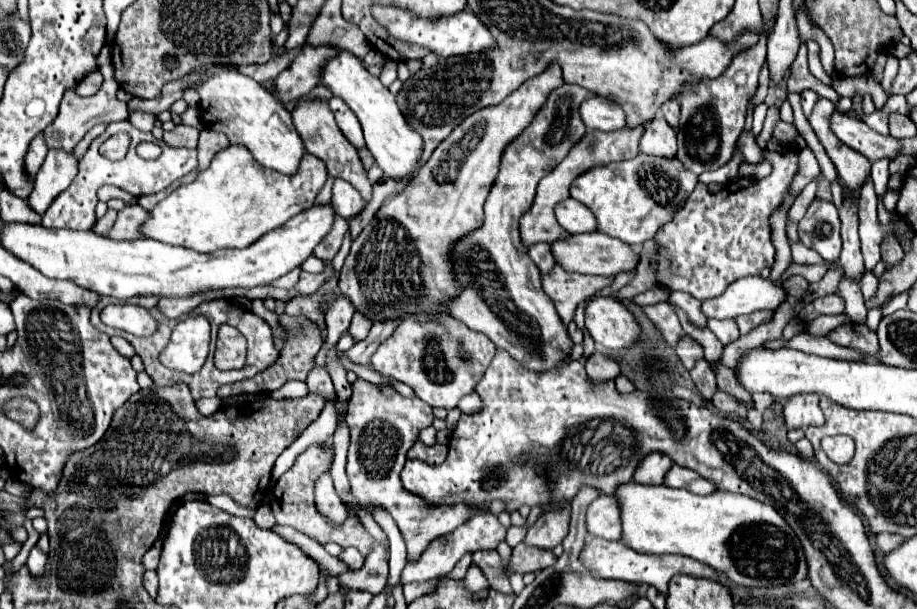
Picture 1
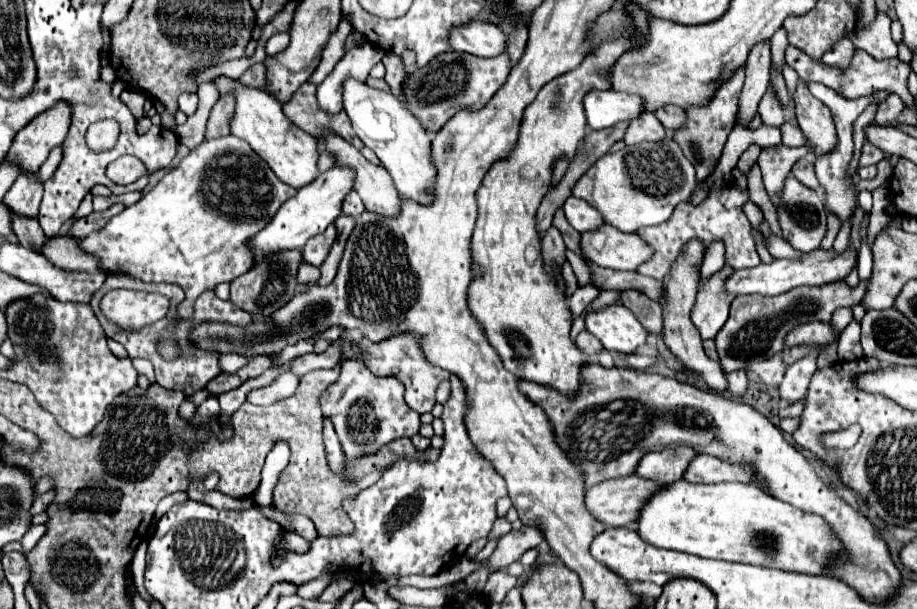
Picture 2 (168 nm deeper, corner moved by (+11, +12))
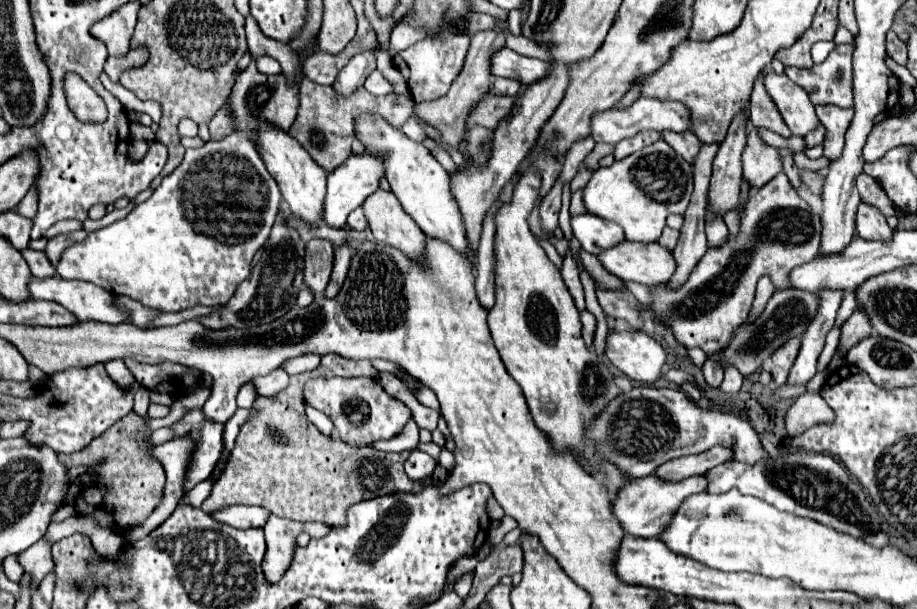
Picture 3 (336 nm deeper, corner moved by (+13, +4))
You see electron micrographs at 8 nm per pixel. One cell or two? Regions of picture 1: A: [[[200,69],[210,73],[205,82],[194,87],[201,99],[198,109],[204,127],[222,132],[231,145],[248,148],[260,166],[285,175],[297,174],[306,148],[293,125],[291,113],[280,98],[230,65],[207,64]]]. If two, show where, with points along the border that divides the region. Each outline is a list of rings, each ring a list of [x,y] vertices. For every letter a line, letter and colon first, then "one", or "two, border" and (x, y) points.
A: one

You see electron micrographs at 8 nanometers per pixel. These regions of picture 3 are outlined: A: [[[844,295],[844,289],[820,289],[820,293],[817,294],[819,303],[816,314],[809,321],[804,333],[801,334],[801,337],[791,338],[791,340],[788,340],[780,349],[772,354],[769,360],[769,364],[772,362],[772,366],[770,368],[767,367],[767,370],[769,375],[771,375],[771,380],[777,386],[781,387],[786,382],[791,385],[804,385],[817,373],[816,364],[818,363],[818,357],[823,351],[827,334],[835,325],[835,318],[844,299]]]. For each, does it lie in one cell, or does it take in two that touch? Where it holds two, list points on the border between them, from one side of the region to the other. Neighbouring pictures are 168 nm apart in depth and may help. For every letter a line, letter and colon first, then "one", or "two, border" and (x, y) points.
A: two, border (801, 337), (797, 355), (787, 375), (787, 381)

